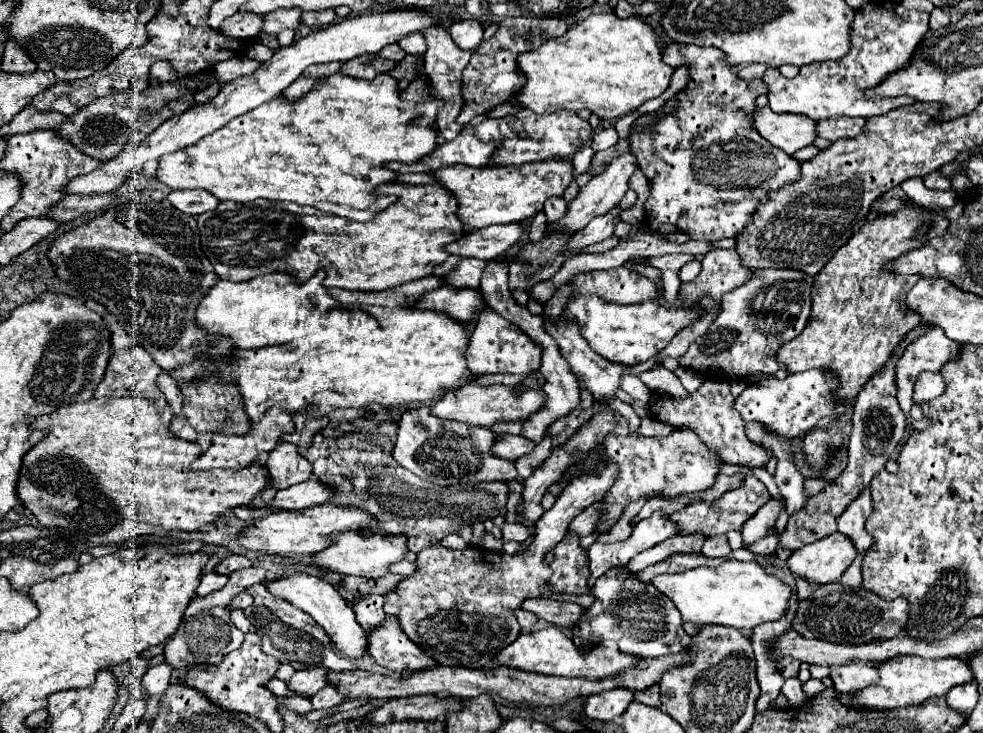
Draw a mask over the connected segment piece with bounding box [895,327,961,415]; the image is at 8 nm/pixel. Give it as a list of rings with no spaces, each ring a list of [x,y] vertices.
[[[939,327],[921,335],[909,349],[905,349],[903,357],[897,363],[897,401],[901,409],[909,415],[913,407],[913,385],[921,371],[939,373],[947,361],[957,359],[961,353],[961,343],[949,339]]]

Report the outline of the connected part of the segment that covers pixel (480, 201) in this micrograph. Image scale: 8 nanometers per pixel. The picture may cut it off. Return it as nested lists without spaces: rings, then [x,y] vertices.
[[[549,159],[525,165],[493,165],[493,167],[469,167],[451,165],[435,173],[437,181],[445,185],[457,197],[461,209],[459,217],[467,227],[483,229],[499,223],[517,223],[533,217],[543,209],[545,199],[563,197],[569,183],[575,179],[573,163],[567,159]]]

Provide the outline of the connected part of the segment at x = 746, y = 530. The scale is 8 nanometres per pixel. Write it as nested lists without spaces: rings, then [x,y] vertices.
[[[771,499],[769,503],[765,503],[765,507],[761,507],[749,521],[745,521],[743,529],[741,529],[741,535],[743,535],[743,547],[749,547],[753,545],[755,541],[759,541],[761,537],[765,537],[767,533],[771,531],[777,531],[775,529],[775,523],[777,523],[777,517],[783,509],[783,501],[781,499]]]

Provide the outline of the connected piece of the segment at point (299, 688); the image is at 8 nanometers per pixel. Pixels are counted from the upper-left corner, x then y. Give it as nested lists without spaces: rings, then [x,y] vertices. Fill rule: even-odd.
[[[307,667],[297,671],[291,681],[289,681],[289,689],[295,693],[303,693],[303,695],[313,695],[317,691],[321,691],[323,687],[329,685],[329,677],[327,677],[327,669],[317,669],[317,667]]]

